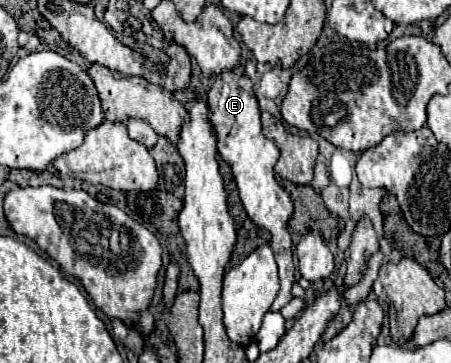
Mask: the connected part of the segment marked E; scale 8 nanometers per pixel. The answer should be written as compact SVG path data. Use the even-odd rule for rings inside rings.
M223 71L211 85L207 93L207 105L211 111L211 127L217 139L217 151L223 157L223 161L231 167L239 197L243 203L243 209L247 211L249 219L259 227L271 233L271 249L275 253L277 265L279 265L279 279L281 279L281 291L277 299L271 305L271 311L279 311L283 305L287 305L293 295L291 287L295 283L295 267L293 267L293 243L291 235L287 231L287 223L293 215L293 203L289 193L277 183L275 179L275 163L279 159L279 149L273 141L269 141L261 133L261 111L257 97L253 93L253 81L245 75L237 75L235 71Z

